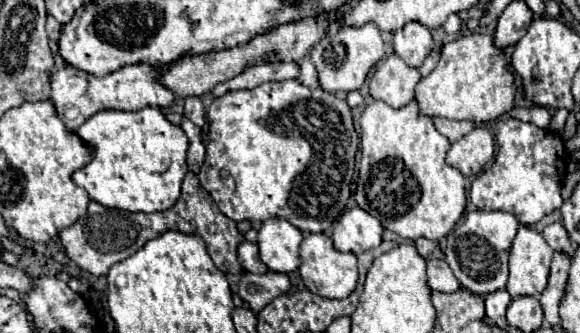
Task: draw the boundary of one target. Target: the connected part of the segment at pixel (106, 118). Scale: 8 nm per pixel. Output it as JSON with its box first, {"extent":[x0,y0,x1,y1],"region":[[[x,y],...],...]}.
{"extent":[72,106,188,212],"region":[[[146,106],[136,112],[102,110],[88,118],[78,130],[74,130],[74,134],[92,150],[90,164],[72,174],[74,184],[84,188],[90,194],[90,200],[106,208],[120,208],[128,212],[162,212],[168,210],[178,200],[182,180],[188,172],[186,168],[188,138],[180,126],[174,126],[166,120],[160,108]]]}

